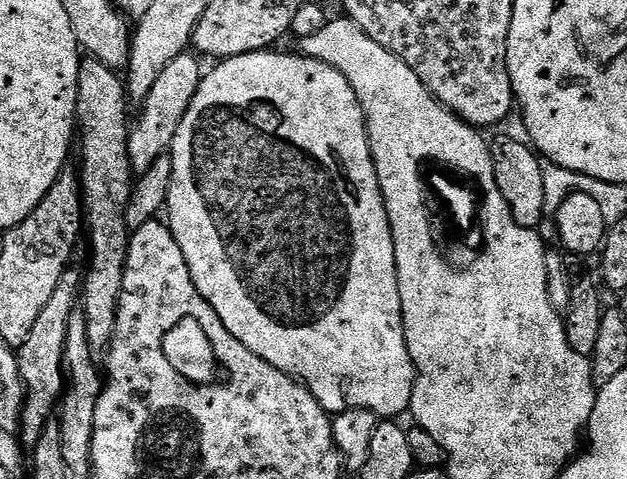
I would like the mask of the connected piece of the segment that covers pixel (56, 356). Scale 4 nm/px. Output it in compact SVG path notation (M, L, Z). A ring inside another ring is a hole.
M67 269L60 277L60 285L56 285L56 293L44 305L36 325L32 325L32 333L28 333L28 341L17 348L16 354L20 365L20 377L26 387L26 400L22 402L22 426L20 436L26 442L26 447L33 449L36 441L40 441L40 433L52 421L53 413L59 406L64 390L64 372L62 358L64 357L64 341L66 340L67 325L75 312L83 284L81 270Z

